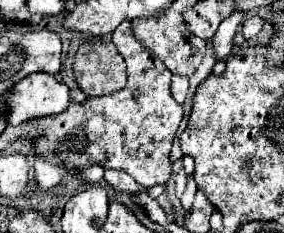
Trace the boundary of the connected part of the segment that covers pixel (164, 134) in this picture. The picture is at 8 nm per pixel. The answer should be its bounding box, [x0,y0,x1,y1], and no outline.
[34,20,184,188]

